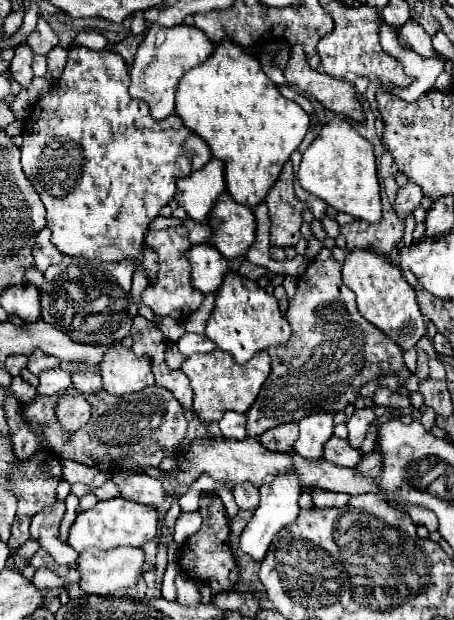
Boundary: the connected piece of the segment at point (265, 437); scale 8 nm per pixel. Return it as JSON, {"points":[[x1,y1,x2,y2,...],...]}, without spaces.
{"points":[[284,423,274,429,268,429,268,433,262,433,258,439,260,443,270,451,292,451,298,437,298,423]]}

